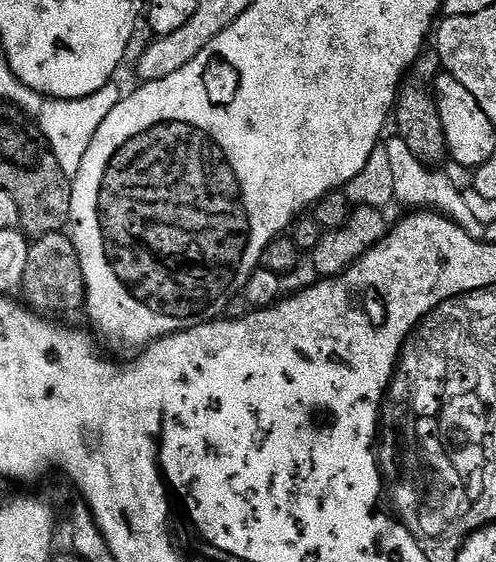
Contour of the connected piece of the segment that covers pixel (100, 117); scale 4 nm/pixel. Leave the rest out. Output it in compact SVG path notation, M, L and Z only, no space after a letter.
M116 82L108 83L98 93L84 98L47 99L41 106L38 113L38 125L44 138L50 144L59 167L69 180L76 178L82 166L82 157L85 156L86 149L89 148L94 138L94 133L123 97L124 90L117 84Z

